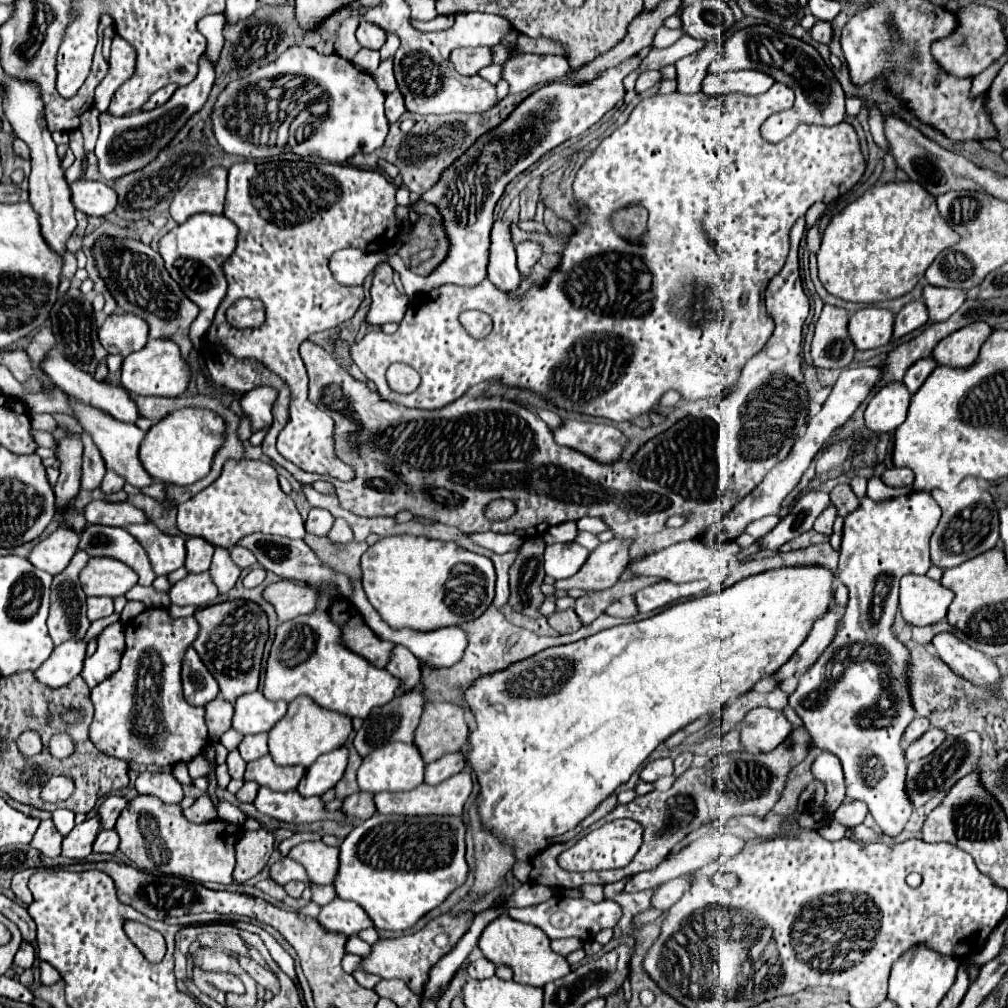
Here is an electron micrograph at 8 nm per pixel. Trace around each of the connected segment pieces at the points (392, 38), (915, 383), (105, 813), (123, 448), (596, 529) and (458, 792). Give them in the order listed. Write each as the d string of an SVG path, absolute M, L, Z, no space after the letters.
M386 32L387 40L383 47L380 49L381 60L393 58L398 47L400 46L400 40L397 35Z
M926 357L926 359L918 359L908 371L906 371L906 375L904 375L904 385L908 387L908 391L910 393L916 393L920 387L922 387L922 383L928 379L928 375L936 369L936 361L932 359L932 357Z
M110 795L102 805L100 805L100 819L102 819L102 827L104 829L114 829L114 823L118 819L118 815L122 813L122 809L128 805L126 797L120 795Z
M72 399L72 407L74 407L76 415L78 415L78 421L82 423L82 429L86 429L86 431L92 435L94 443L98 445L98 449L100 449L106 465L108 465L108 469L114 469L116 473L124 475L130 485L140 487L140 489L154 483L154 479L152 479L150 473L142 467L142 461L140 461L140 457L138 457L140 443L142 443L142 439L144 439L144 435L146 435L142 429L138 429L134 423L122 423L122 421L110 417L108 413L102 413L100 409L94 409L94 407L90 407L90 405L84 405L84 403L76 401L76 399Z
M582 517L576 525L578 525L578 529L590 531L590 533L594 533L594 535L598 535L598 533L602 533L602 531L608 529L608 525L606 525L602 519L598 519L598 517Z
M462 771L454 777L438 783L428 785L422 783L410 791L382 791L374 797L378 813L398 813L398 815L462 815L464 803L472 793L472 775Z

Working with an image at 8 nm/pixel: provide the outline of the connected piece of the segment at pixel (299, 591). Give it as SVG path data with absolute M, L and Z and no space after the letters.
M288 579L268 585L264 591L264 597L276 607L280 621L288 621L298 615L312 613L318 605L316 589L296 585L294 581L288 581Z

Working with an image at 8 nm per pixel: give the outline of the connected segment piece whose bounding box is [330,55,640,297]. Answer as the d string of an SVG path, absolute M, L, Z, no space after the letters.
M634 55L622 65L608 69L598 77L598 81L590 81L590 85L570 85L570 81L550 83L536 93L532 93L518 109L508 117L498 129L482 135L446 173L442 173L438 185L426 191L420 199L438 205L444 215L444 227L454 227L448 231L450 251L446 261L428 277L418 277L404 265L404 261L394 253L366 253L360 249L342 249L336 251L330 259L330 271L338 283L344 285L362 285L364 279L376 269L380 263L390 263L394 271L400 273L408 297L416 293L432 291L440 285L462 285L476 287L486 279L488 267L488 247L490 247L490 231L494 223L494 205L504 193L504 187L522 171L526 171L532 163L536 163L550 149L562 145L564 141L586 133L592 125L596 125L604 113L608 113L618 101L624 99L624 77L640 65L640 59Z

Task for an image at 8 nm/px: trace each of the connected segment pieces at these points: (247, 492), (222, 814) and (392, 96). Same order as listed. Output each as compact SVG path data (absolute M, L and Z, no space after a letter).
M228 461L222 475L204 491L196 493L186 503L178 505L178 529L182 535L202 537L216 547L232 549L242 537L250 533L270 533L288 539L304 539L304 521L280 485L278 473L264 461Z
M222 799L222 801L218 801L216 809L218 809L218 817L220 817L220 819L226 819L226 821L230 821L230 823L242 825L242 823L244 823L244 819L246 819L246 815L244 815L236 805L232 805L232 803L224 801L224 799Z
M394 91L394 93L388 93L386 95L386 103L384 103L384 109L386 109L386 119L390 123L396 123L404 113L406 113L406 107L404 107L404 97Z

